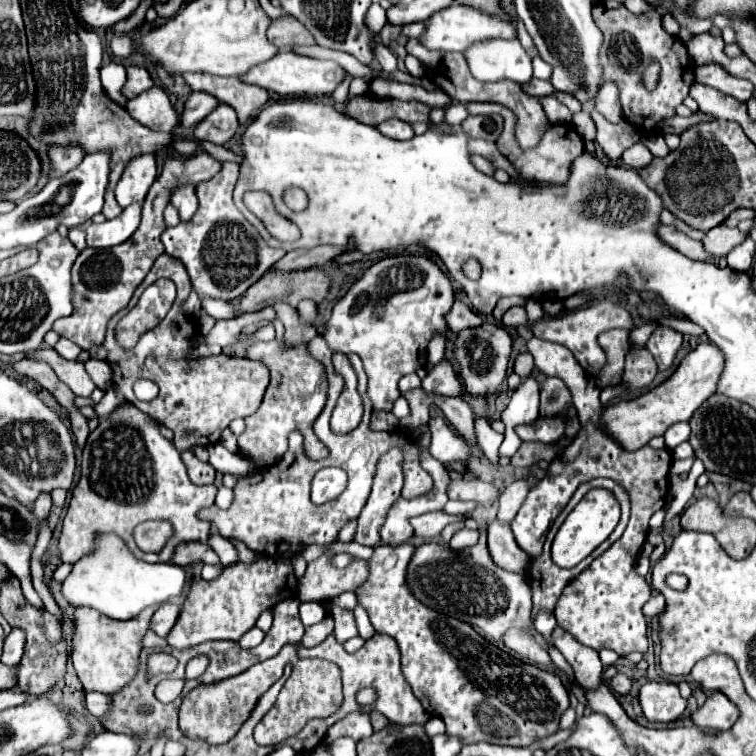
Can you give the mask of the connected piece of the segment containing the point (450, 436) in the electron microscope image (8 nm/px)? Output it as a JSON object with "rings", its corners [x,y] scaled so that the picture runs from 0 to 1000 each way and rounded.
{"rings":[[[573,552],[567,557],[567,567],[570,567],[570,589],[567,589],[567,599],[581,607],[586,615],[597,612],[597,610],[620,610],[620,594],[615,589],[612,581],[607,581],[589,560],[586,552]]]}

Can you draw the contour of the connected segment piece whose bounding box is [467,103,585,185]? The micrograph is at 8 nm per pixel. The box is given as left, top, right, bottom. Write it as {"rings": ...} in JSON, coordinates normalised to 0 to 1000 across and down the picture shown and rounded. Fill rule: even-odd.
{"rings":[[[618,136],[618,147],[620,152],[649,152],[649,149],[660,149],[665,155],[665,176],[660,179],[660,184],[655,187],[657,197],[663,205],[668,205],[676,218],[684,224],[684,229],[700,239],[700,242],[734,242],[734,245],[742,245],[750,239],[753,234],[753,221],[755,221],[755,213],[761,208],[766,208],[774,197],[771,192],[771,184],[763,179],[763,173],[755,168],[755,165],[729,165],[729,171],[718,179],[718,184],[713,187],[710,194],[705,197],[689,197],[684,184],[681,184],[681,152],[665,142],[665,139],[655,139],[655,136]]]}

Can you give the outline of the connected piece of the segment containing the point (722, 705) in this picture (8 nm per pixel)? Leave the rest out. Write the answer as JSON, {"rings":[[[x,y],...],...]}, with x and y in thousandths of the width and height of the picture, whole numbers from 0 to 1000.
{"rings":[[[948,914],[940,922],[935,922],[930,935],[925,935],[914,946],[914,954],[922,962],[938,962],[938,964],[948,964],[948,967],[962,967],[962,964],[967,964],[972,959],[975,948],[978,948],[978,938],[956,917]]]}

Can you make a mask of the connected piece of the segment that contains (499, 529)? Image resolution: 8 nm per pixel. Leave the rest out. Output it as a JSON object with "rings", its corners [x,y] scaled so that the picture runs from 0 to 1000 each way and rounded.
{"rings":[[[657,687],[644,700],[644,726],[649,739],[665,750],[668,755],[697,761],[697,745],[702,745],[702,737],[684,724],[679,705],[671,694],[663,694]]]}

